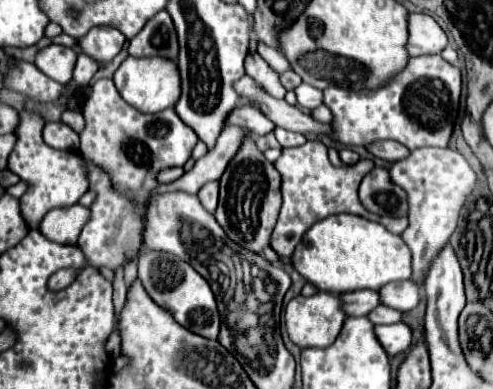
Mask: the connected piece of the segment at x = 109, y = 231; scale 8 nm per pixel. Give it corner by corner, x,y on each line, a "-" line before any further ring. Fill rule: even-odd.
87,161
87,167
89,167
89,189
95,191
97,197
95,197
95,203
91,205
91,209
93,209
91,211
91,219
83,227
77,245
85,253
89,265
93,265
93,267
105,265
109,269
115,269
115,267
125,263
125,257
129,257
129,255
133,255
133,253
137,253
141,249
145,207
133,209
131,201
121,197
113,189
111,179
109,179
109,175
103,169
99,169
97,165
93,165
89,161

